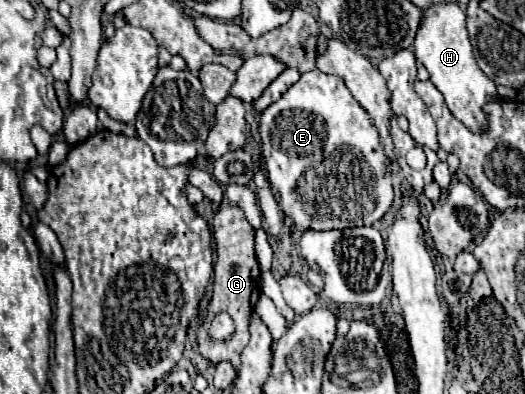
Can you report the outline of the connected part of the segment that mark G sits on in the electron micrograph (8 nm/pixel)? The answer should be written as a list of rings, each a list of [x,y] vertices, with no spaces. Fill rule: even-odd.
[[[222,202],[220,206],[214,206],[214,220],[212,220],[212,242],[216,250],[216,264],[214,264],[214,288],[212,298],[206,308],[206,316],[202,324],[196,328],[196,342],[198,350],[204,358],[208,358],[212,364],[218,364],[222,360],[228,360],[236,370],[240,368],[240,354],[246,348],[250,334],[248,334],[248,322],[254,310],[254,304],[260,296],[260,266],[254,254],[254,230],[242,218],[242,212],[236,206],[230,206],[228,202]],[[218,312],[228,312],[236,324],[236,332],[228,342],[210,342],[206,338],[206,330],[210,326],[210,320]]]

